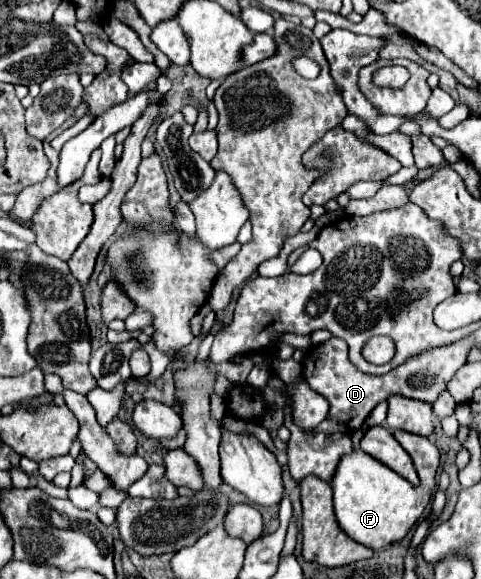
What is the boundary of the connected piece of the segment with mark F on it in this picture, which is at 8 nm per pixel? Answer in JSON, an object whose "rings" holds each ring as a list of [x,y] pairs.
{"rings":[[[398,431],[394,433],[394,437],[410,453],[421,485],[414,487],[404,477],[390,471],[386,465],[380,465],[380,461],[372,459],[368,453],[362,451],[354,451],[342,457],[334,479],[330,481],[334,489],[334,511],[340,527],[356,543],[362,543],[374,551],[398,543],[400,539],[406,537],[412,525],[422,517],[436,488],[435,475],[440,464],[438,447],[430,443],[426,437],[406,431]]]}

